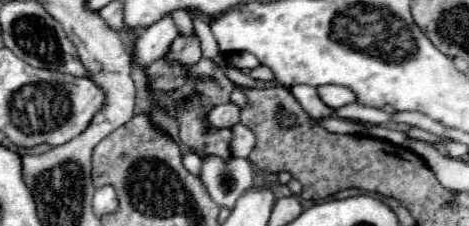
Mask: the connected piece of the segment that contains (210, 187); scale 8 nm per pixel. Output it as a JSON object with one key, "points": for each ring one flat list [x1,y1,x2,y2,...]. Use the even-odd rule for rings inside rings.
{"points":[[216,155,202,157,202,171,200,179,208,191,208,195,220,205,232,209,248,187,252,187,252,165,248,159,230,157,224,161]]}

